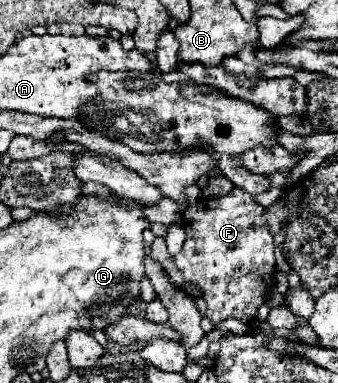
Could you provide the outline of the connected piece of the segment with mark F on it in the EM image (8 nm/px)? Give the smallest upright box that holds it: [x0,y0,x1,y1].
[174,188,276,326]

